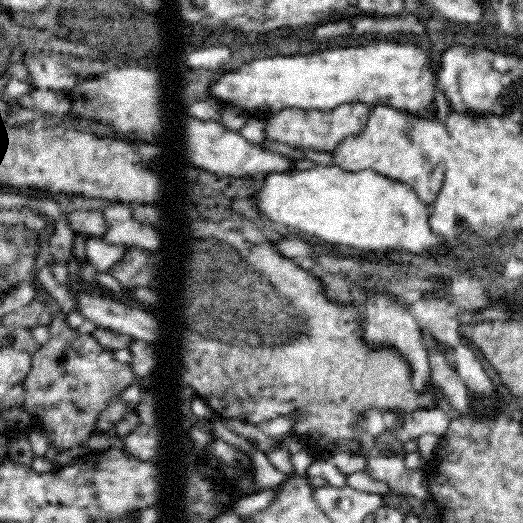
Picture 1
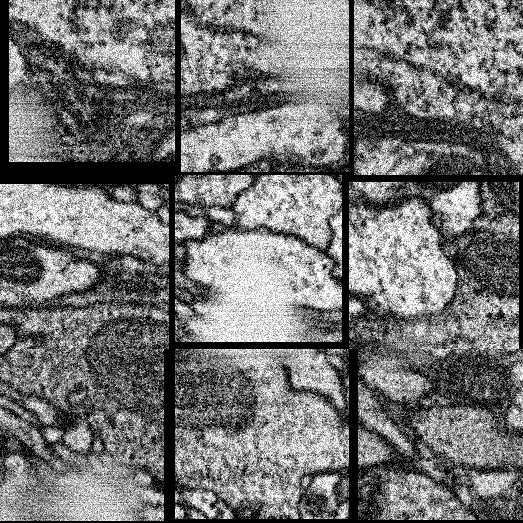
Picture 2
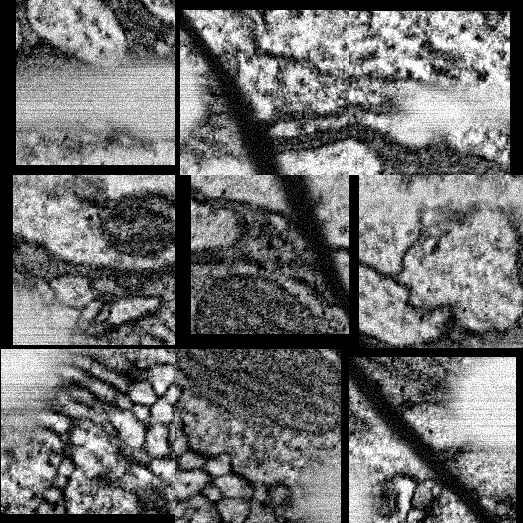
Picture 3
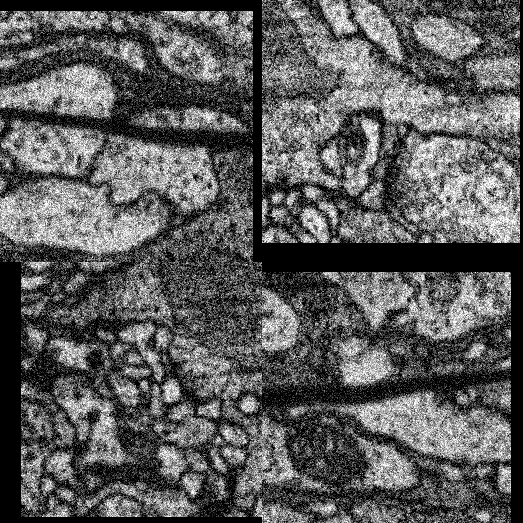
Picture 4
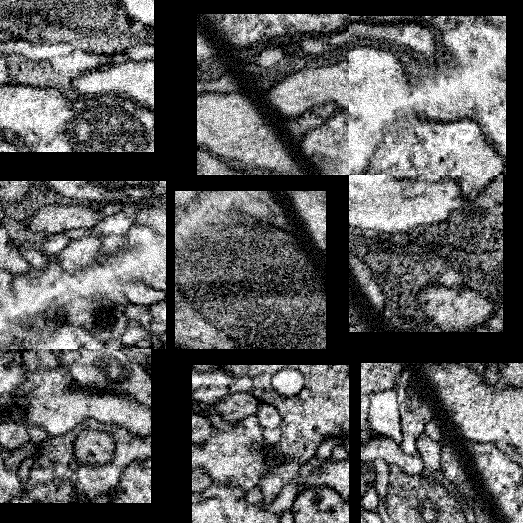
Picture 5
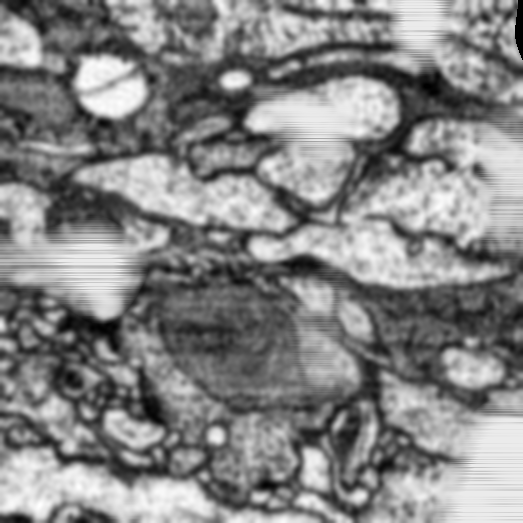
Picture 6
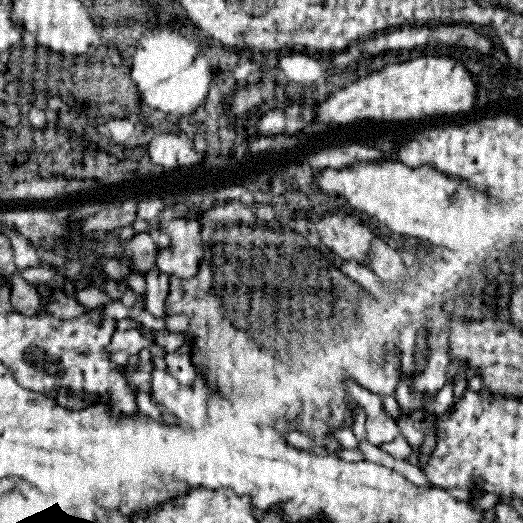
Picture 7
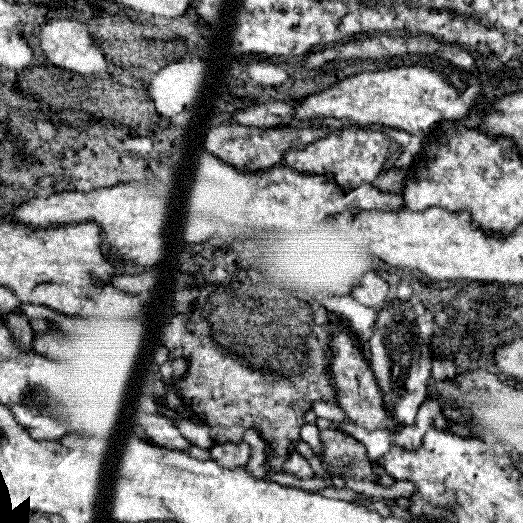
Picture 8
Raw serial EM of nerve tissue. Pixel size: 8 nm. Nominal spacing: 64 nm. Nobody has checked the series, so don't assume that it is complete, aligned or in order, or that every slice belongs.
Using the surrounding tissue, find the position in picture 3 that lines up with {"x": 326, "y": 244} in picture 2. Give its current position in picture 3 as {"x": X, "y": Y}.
{"x": 399, "y": 276}

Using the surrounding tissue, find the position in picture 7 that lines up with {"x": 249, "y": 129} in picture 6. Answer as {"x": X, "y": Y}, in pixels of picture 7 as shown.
{"x": 311, "y": 125}

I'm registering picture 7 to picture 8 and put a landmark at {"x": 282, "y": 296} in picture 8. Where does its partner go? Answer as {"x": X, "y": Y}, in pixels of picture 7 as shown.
{"x": 293, "y": 257}

